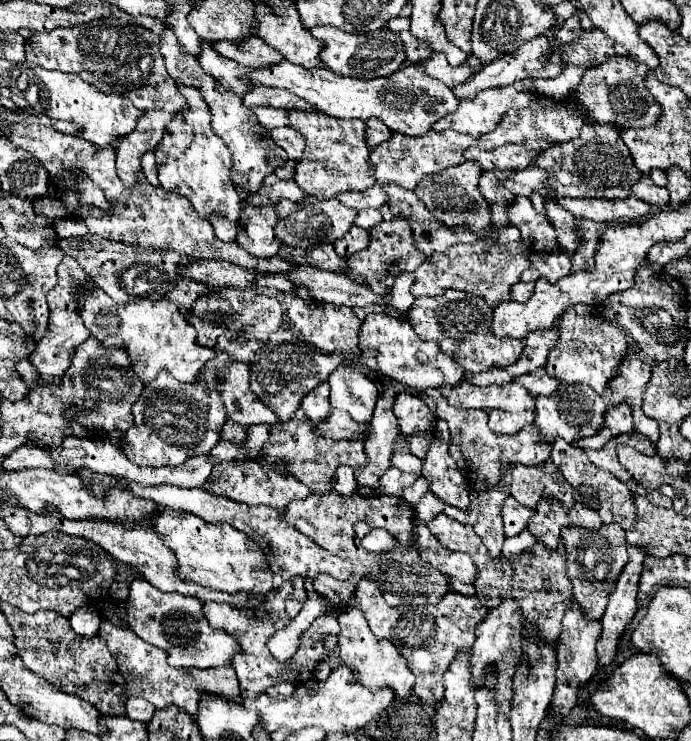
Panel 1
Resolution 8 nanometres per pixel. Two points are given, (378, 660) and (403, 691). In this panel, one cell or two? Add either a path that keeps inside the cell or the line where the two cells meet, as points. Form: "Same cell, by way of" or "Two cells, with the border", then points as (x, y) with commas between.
Same cell, by way of (390, 675)

